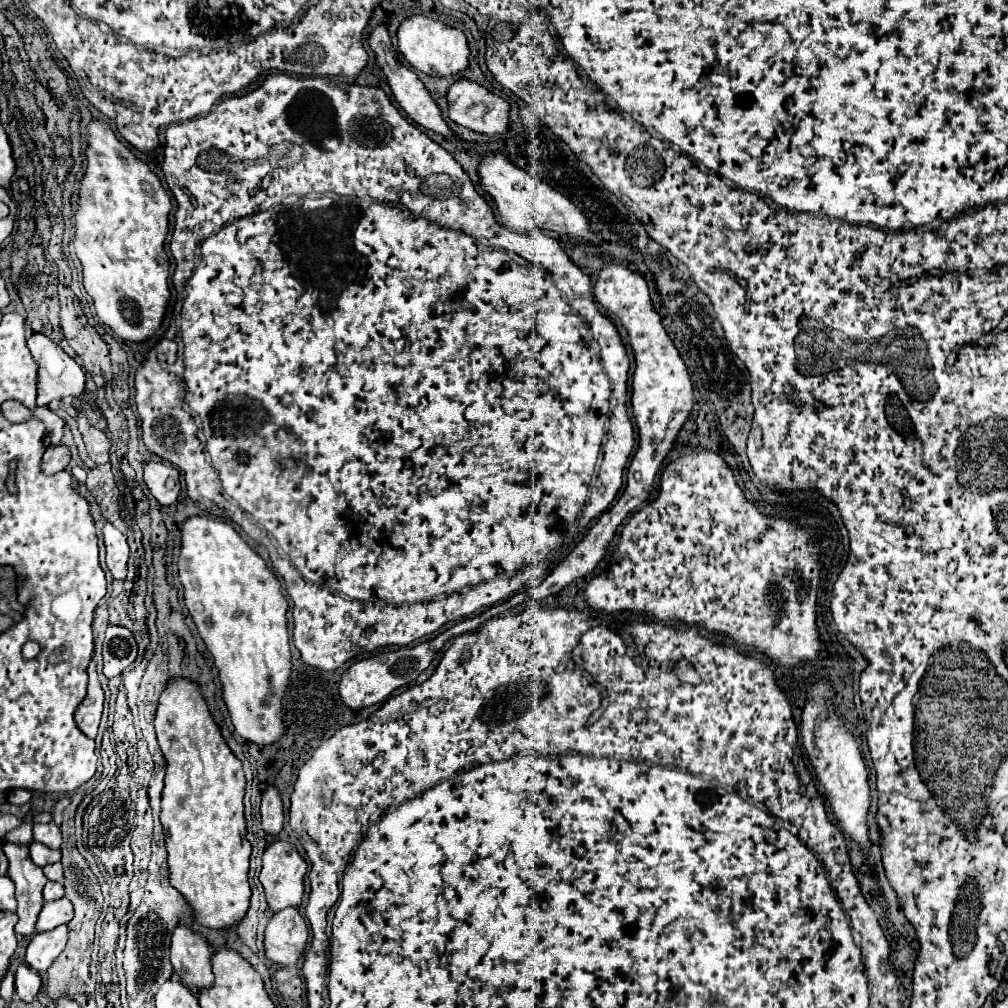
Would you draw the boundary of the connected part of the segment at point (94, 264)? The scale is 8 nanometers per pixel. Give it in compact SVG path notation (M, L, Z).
M92 118L86 126L88 132L88 148L86 156L86 174L80 180L78 192L78 210L76 210L76 236L74 236L74 250L82 262L84 272L84 288L94 298L96 316L102 324L110 326L114 334L122 340L130 342L144 342L160 328L164 318L170 290L168 290L168 276L170 276L170 262L164 252L164 240L168 234L168 212L172 202L162 190L158 176L138 160L128 146L124 146L110 126L102 120Z

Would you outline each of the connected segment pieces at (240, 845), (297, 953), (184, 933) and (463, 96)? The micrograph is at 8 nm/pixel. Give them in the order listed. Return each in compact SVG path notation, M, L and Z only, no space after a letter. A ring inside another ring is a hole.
M174 678L168 682L166 690L160 696L154 724L160 750L166 758L160 822L164 826L166 836L170 884L188 900L190 908L194 910L194 920L198 924L222 930L234 928L248 914L252 896L248 884L250 842L246 838L244 804L242 804L246 784L242 764L224 742L220 728L212 720L198 686L186 678Z
M284 908L272 916L264 932L266 958L278 964L296 964L306 946L308 930L298 908Z
M180 926L172 936L172 956L174 974L178 980L198 994L204 988L212 988L214 974L210 966L210 950L202 936Z
M468 78L454 80L446 90L446 100L448 116L456 124L482 134L508 130L508 102Z

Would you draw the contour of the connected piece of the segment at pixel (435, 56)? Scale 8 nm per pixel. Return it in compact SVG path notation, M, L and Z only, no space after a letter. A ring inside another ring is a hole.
M420 14L408 16L406 20L400 22L400 26L398 26L398 50L416 70L426 72L430 76L454 76L460 70L464 70L468 64L466 36L452 26L446 26L438 20L432 20L432 18L420 16Z

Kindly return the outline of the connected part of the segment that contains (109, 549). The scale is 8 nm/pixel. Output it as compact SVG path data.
M106 522L106 526L102 528L102 534L104 534L104 544L106 544L106 566L110 568L114 578L124 580L126 560L128 560L126 536L112 522Z

